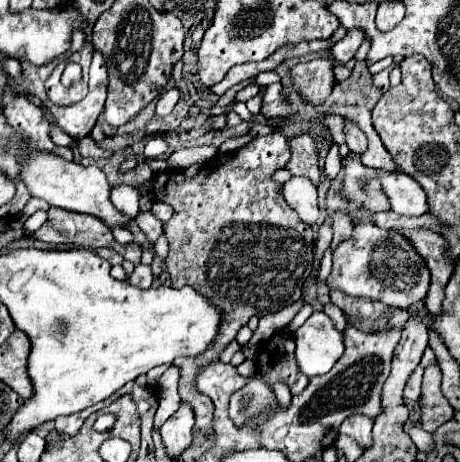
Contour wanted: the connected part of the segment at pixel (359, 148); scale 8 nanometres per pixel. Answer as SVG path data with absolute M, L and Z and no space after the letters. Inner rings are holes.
M347 120L347 124L345 124L345 132L347 132L347 144L349 144L351 152L363 154L367 150L367 138L365 138L365 134L361 134L361 130L355 130L351 120Z

